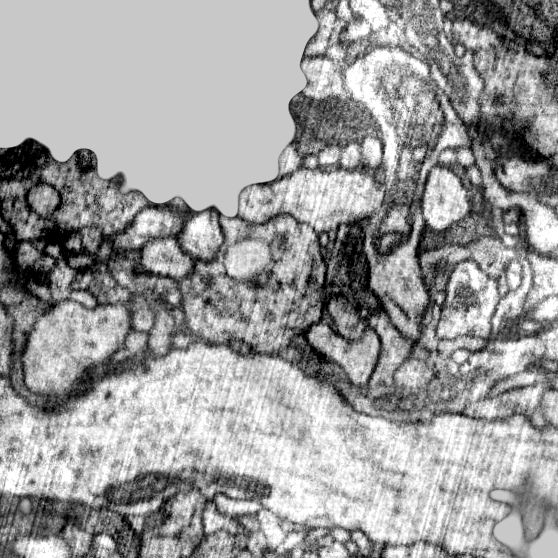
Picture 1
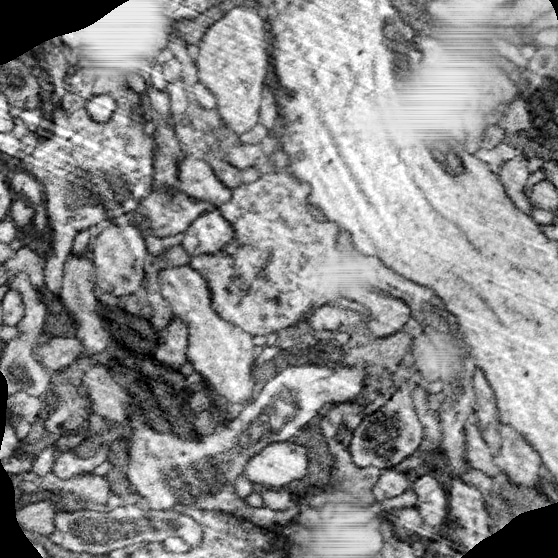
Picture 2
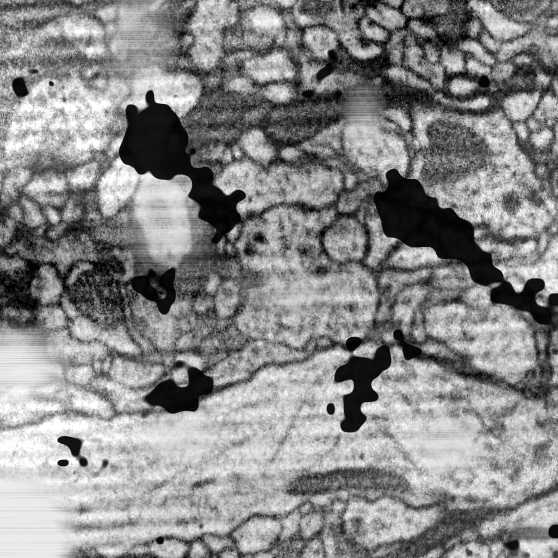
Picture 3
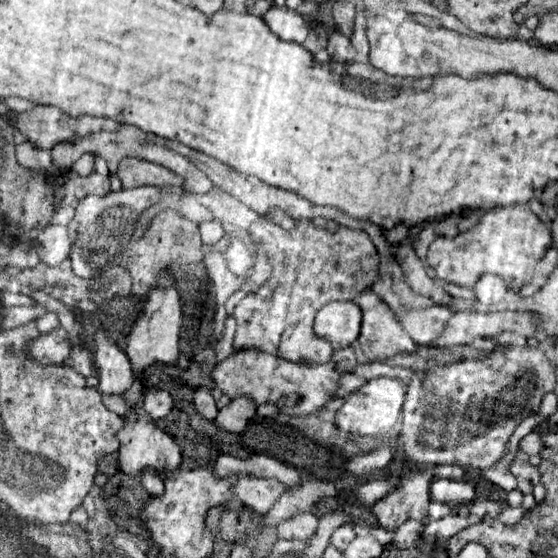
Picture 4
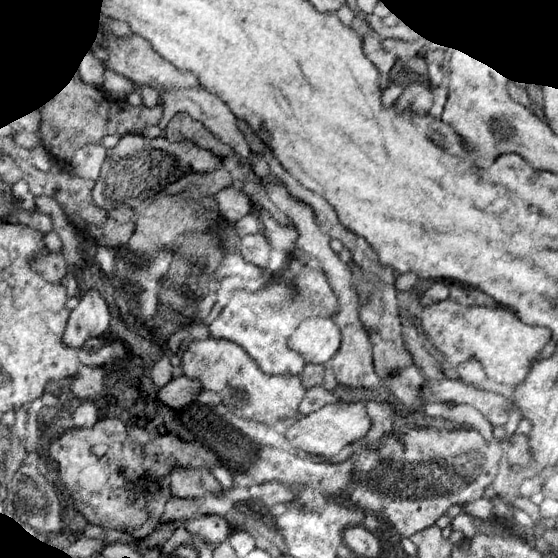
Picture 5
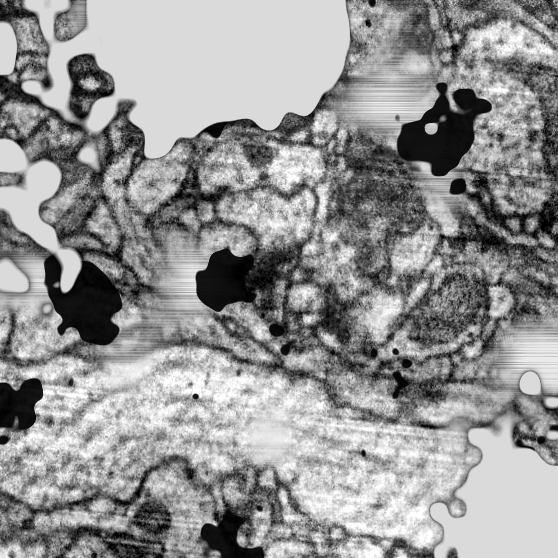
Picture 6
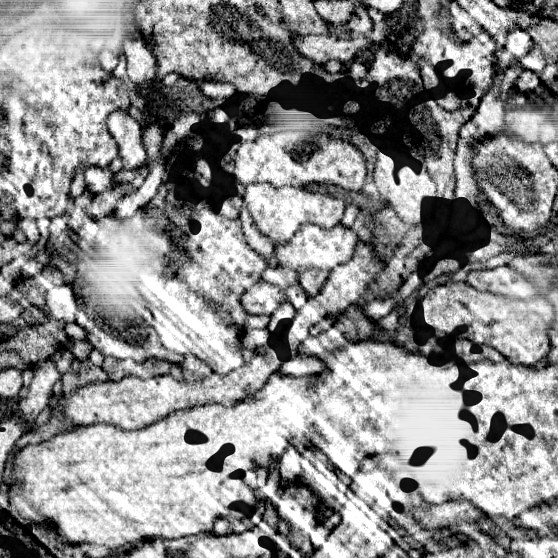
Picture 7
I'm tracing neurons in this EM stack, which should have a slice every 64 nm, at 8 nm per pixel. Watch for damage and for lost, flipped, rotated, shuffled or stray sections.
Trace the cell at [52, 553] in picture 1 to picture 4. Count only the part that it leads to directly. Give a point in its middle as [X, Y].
[556, 30]

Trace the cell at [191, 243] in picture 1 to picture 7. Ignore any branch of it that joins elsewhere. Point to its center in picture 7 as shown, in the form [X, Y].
[315, 247]

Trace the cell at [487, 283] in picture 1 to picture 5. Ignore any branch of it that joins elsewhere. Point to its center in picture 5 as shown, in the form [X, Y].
[138, 166]

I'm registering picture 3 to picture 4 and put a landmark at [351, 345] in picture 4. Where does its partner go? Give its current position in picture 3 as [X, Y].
[356, 221]

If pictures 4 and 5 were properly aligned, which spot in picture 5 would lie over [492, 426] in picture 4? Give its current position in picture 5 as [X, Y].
[423, 494]

